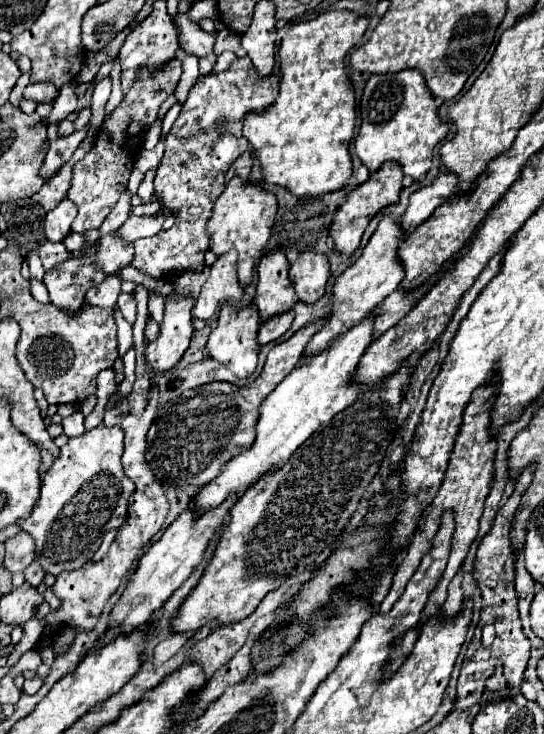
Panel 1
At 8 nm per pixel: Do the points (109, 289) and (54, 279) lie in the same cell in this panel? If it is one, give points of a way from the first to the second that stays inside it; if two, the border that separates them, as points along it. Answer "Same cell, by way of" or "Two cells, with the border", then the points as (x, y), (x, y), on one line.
Two cells, with the border (85, 305), (86, 292), (90, 288), (102, 284), (102, 282), (106, 279), (106, 276)

